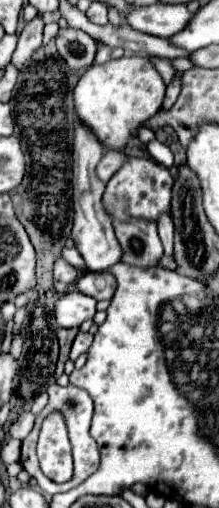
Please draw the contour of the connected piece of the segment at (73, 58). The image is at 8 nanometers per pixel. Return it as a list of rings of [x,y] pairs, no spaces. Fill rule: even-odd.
[[[60,28],[56,36],[56,46],[60,56],[68,62],[70,68],[88,68],[94,64],[96,56],[96,40],[86,32],[76,28]]]

